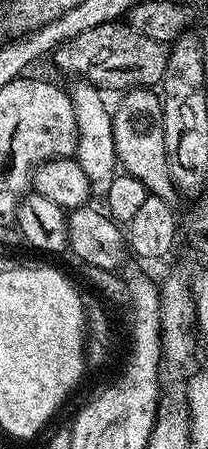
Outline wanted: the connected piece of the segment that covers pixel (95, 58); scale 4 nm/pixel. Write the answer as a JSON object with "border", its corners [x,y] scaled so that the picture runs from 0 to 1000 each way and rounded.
{"border":[[[591,47],[500,51],[356,80],[303,105],[308,147],[466,196],[524,192],[553,205],[620,196],[750,196],[788,180],[813,105],[716,85]]]}

